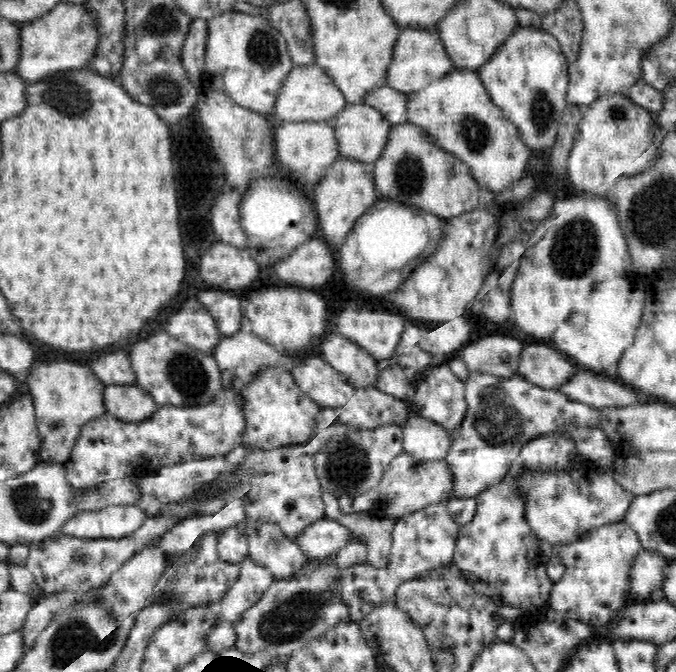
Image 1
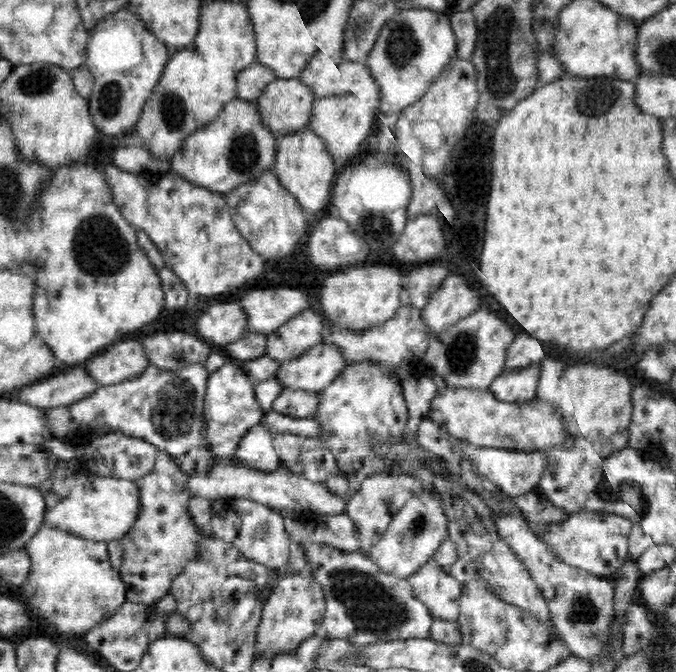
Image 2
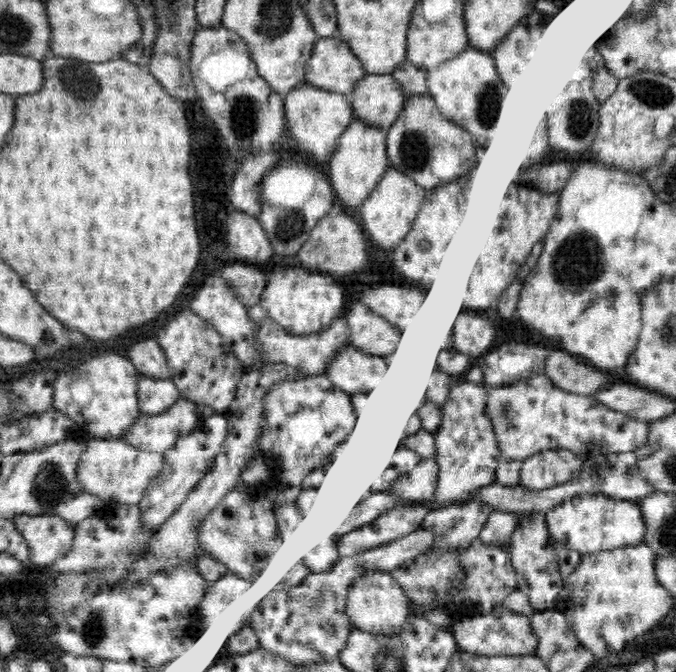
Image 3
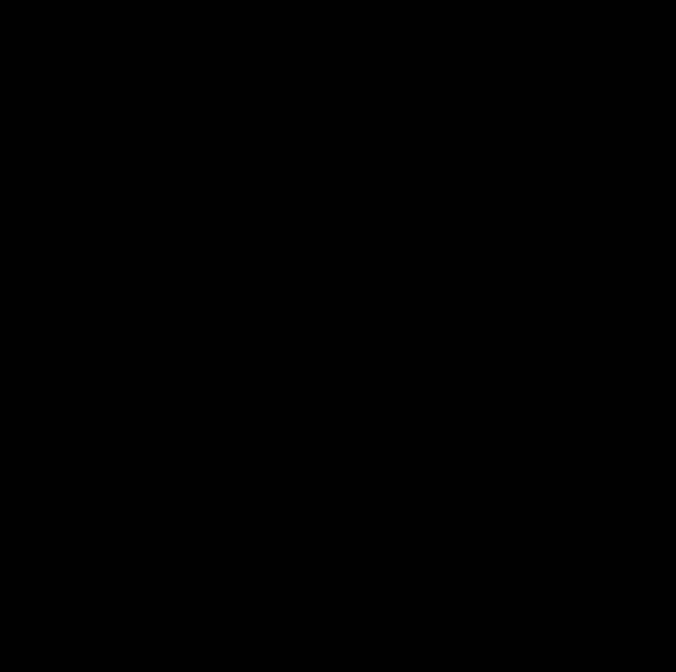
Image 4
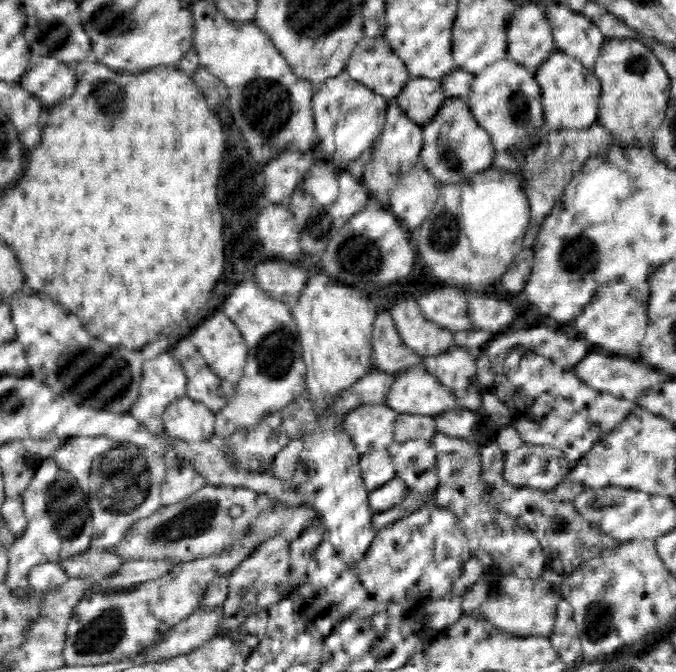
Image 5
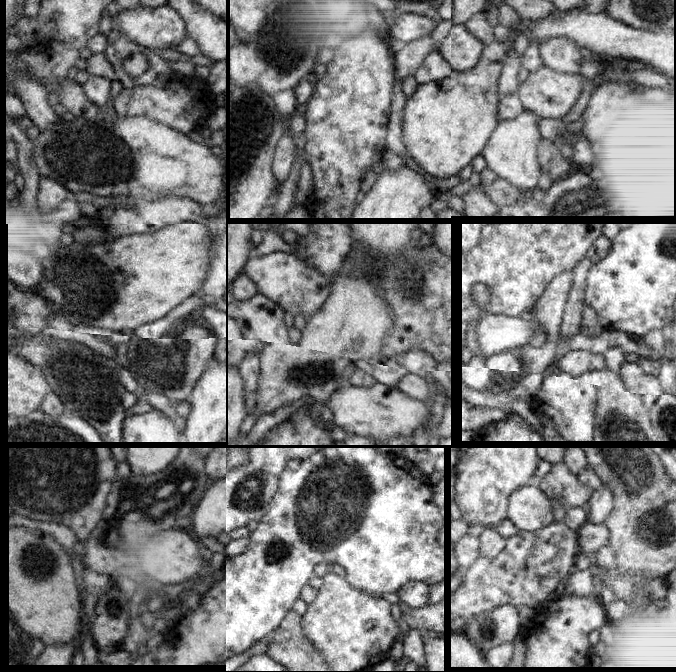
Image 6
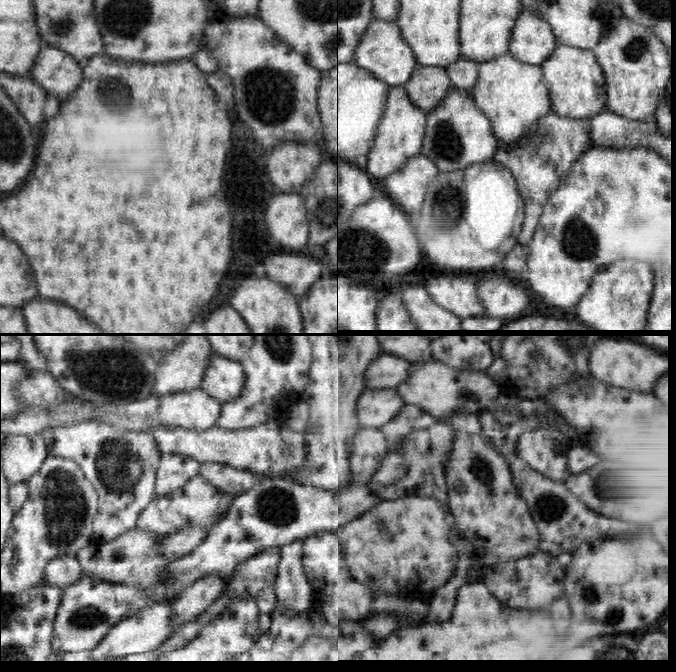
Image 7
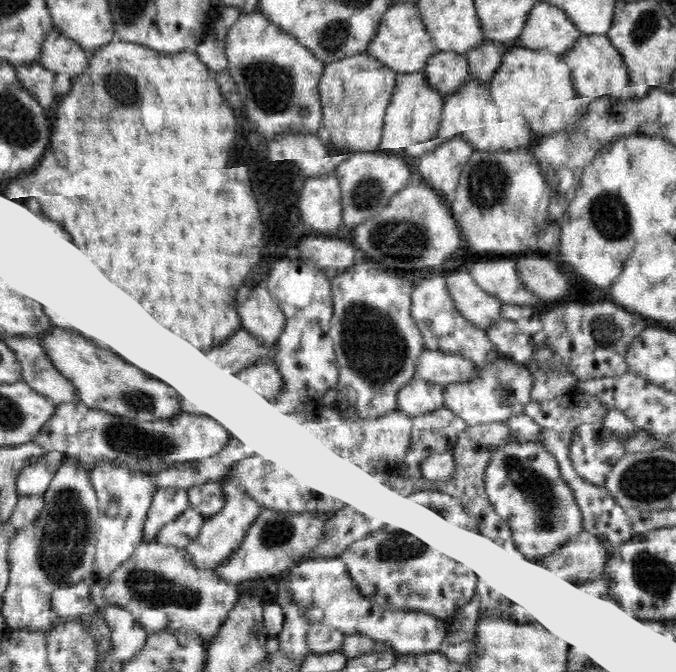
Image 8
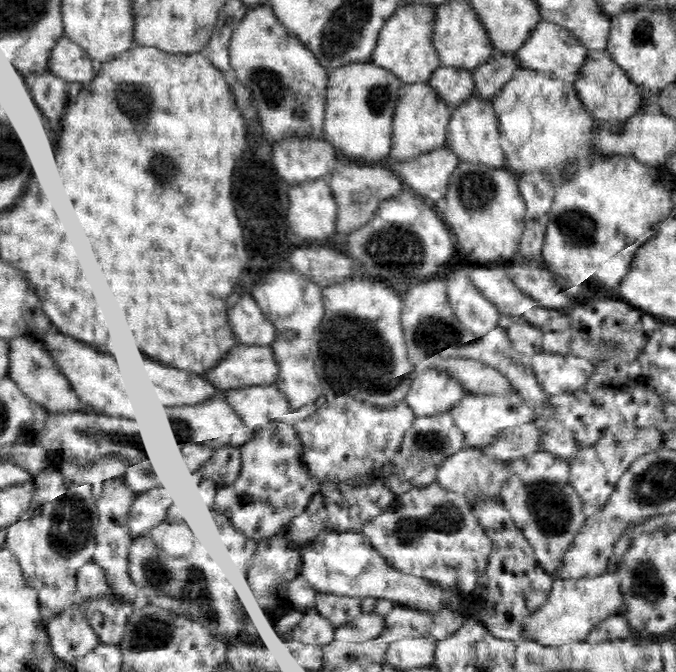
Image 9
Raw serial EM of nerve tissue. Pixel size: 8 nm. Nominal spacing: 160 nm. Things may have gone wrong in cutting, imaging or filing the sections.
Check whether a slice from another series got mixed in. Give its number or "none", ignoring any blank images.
6

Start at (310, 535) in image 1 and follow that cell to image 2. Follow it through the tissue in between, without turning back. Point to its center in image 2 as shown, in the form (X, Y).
(303, 526)

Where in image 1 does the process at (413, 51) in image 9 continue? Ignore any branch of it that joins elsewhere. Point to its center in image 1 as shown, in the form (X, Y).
(309, 95)

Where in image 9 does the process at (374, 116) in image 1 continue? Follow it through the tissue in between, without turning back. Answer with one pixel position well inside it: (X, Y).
(453, 85)

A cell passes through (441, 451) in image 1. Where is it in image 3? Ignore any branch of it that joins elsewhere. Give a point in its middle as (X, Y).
(421, 486)

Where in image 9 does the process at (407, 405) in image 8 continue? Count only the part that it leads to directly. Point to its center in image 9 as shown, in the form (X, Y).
(433, 392)

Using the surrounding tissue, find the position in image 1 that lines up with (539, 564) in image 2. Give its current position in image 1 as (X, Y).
(119, 585)

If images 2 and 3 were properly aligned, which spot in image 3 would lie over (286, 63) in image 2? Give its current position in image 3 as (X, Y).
(365, 63)

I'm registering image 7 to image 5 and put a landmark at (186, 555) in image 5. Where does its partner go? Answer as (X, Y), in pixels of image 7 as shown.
(186, 544)

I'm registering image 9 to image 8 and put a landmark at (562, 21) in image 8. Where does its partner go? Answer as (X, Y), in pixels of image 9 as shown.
(553, 42)

